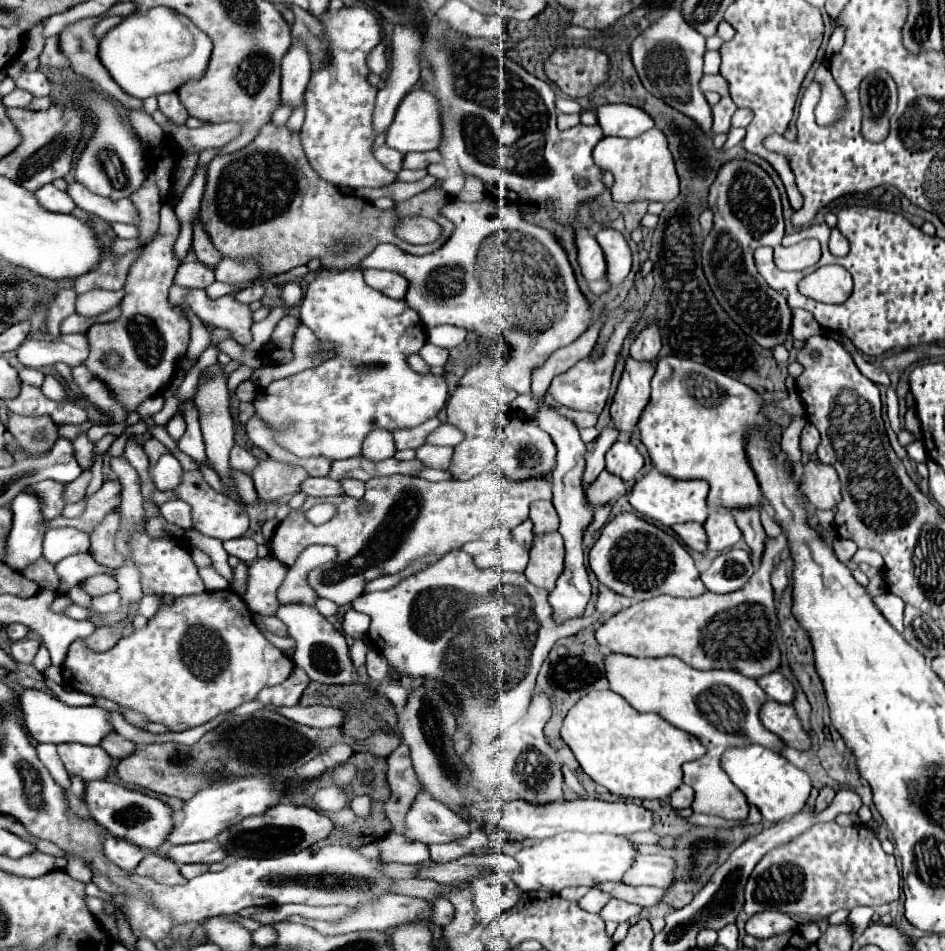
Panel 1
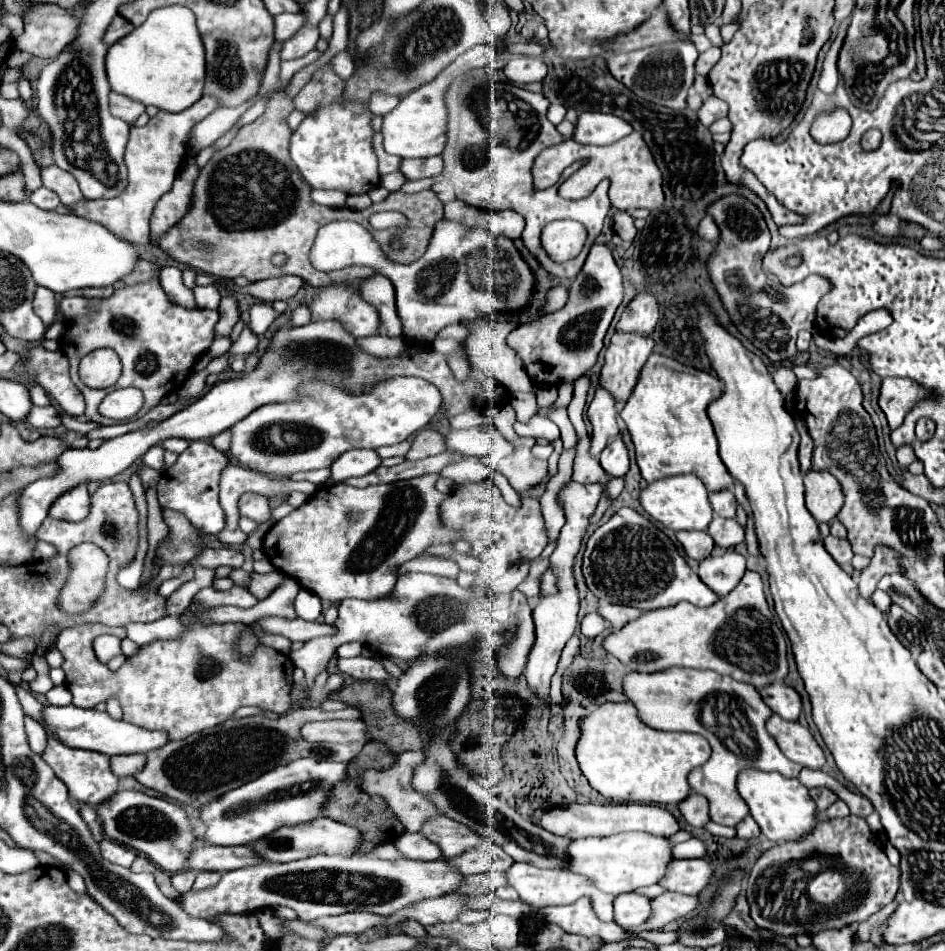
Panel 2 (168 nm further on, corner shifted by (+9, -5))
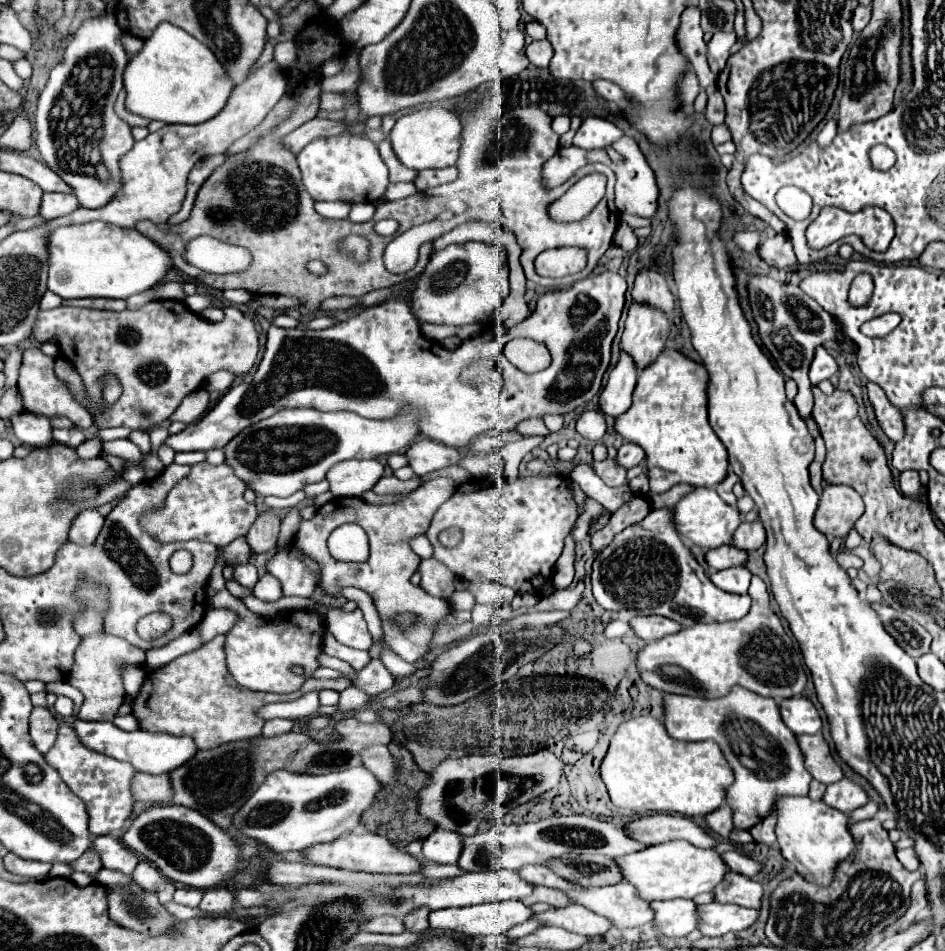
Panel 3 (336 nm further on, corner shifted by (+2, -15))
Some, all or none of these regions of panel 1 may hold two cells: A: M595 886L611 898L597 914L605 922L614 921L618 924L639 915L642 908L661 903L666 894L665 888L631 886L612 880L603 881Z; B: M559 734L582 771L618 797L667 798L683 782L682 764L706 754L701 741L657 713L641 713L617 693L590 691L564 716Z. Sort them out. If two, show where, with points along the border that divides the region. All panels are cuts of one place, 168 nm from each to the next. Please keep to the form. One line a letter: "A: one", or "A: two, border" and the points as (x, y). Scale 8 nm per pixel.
A: two, border (611, 899), (619, 898), (639, 904), (642, 907)
B: one

